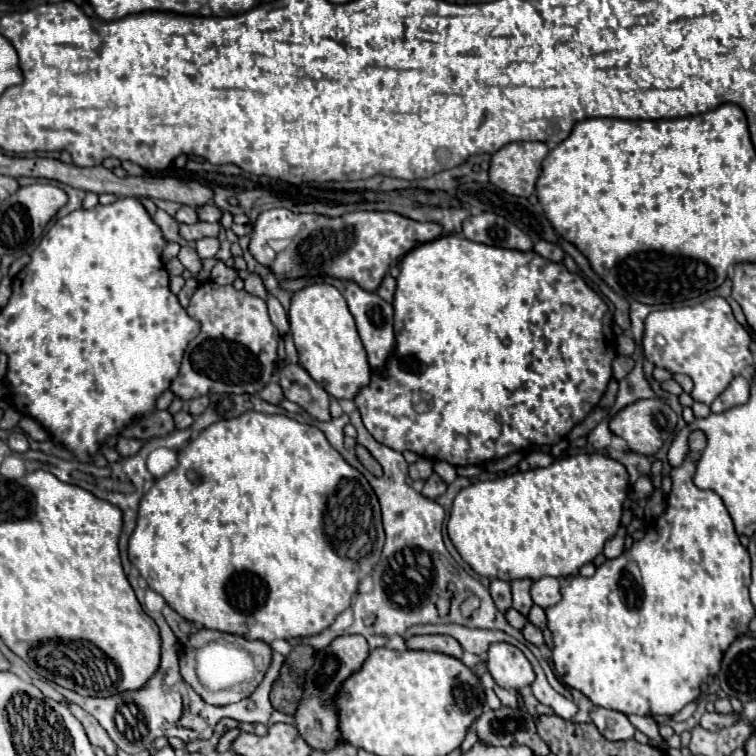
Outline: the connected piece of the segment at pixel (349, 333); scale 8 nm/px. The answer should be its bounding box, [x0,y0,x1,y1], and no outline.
[290,284,370,400]

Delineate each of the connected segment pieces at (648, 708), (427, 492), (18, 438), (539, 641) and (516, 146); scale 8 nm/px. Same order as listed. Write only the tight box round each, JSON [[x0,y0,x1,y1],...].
[[546,432,754,718],[422,474,446,500],[8,430,28,454],[522,622,544,648],[488,142,548,196]]

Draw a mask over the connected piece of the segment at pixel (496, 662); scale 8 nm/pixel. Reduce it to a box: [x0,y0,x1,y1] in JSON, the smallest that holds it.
[488,642,534,690]

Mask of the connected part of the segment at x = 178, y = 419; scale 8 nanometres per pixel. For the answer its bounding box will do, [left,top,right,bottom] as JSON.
[174,408,194,430]

